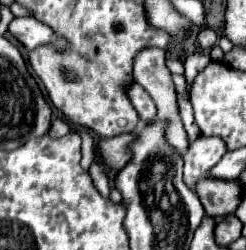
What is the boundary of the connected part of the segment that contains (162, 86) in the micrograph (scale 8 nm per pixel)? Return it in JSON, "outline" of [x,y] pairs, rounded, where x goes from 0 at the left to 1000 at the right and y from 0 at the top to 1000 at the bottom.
{"outline":[[[598,192],[598,200],[573,200],[549,232],[549,272],[541,272],[541,312],[557,336],[573,336],[589,352],[589,368],[622,392],[630,424],[638,424],[638,472],[646,480],[671,480],[679,488],[679,512],[671,512],[671,560],[720,592],[720,608],[736,608],[736,624],[760,608],[768,592],[768,552],[760,552],[760,528],[744,512],[744,488],[736,488],[736,464],[728,464],[728,416],[720,376],[711,376],[711,336],[703,336],[703,312],[695,312],[695,288],[671,256],[671,200],[654,192]]]}

